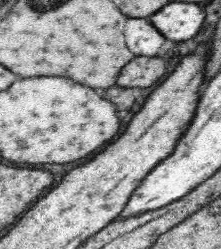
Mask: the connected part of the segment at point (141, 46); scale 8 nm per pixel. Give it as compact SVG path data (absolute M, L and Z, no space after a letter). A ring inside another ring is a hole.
M128 19L124 35L128 49L134 55L144 55L144 57L158 55L158 49L166 43L166 38L148 23L148 19Z

